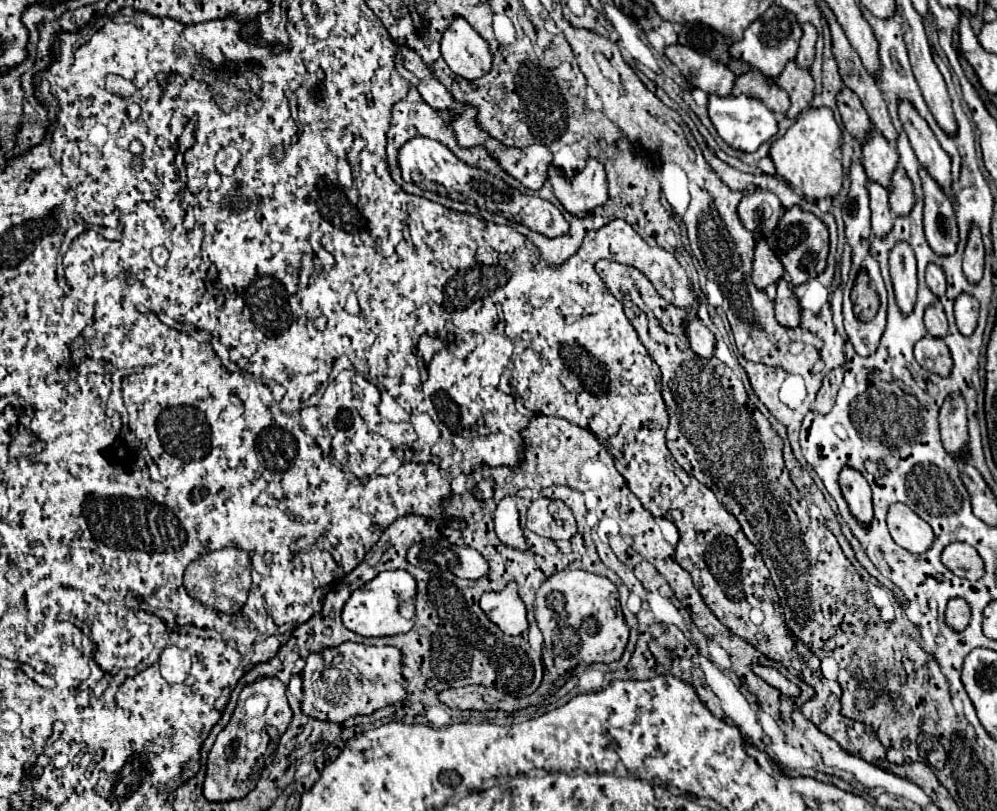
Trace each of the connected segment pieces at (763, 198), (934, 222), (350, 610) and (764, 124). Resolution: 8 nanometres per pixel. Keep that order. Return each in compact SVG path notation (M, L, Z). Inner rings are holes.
M755 189L753 193L749 193L741 199L739 217L751 233L769 237L779 223L781 209L783 207L773 193L763 191L763 189ZM763 205L767 211L763 211Z
M923 173L923 189L925 189L925 211L923 211L923 223L925 223L925 239L929 247L941 255L953 255L959 243L959 229L955 219L955 209L939 189L935 189L935 181Z
M383 571L361 589L355 589L343 607L343 625L363 637L385 637L407 633L415 619L417 583L407 571Z
M711 95L709 97L709 117L713 121L713 125L717 127L721 139L741 151L753 153L759 149L761 143L769 141L775 133L777 133L777 121L773 111L757 97L747 97L747 95L739 95L739 97L719 97L719 95Z

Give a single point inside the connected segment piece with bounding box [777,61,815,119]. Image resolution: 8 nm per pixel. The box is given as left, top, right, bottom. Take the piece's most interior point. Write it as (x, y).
(797, 82)

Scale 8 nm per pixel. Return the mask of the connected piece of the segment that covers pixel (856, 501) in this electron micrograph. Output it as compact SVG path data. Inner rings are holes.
M845 465L839 473L839 485L841 485L843 497L847 499L849 509L855 515L855 519L863 521L863 525L867 525L867 521L871 521L871 517L873 517L871 487L869 487L867 479L857 469Z

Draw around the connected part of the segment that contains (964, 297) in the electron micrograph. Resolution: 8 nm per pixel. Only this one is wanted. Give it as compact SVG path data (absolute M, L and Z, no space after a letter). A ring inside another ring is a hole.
M961 293L955 301L955 319L957 319L959 331L965 337L973 335L979 321L979 301L969 293Z

